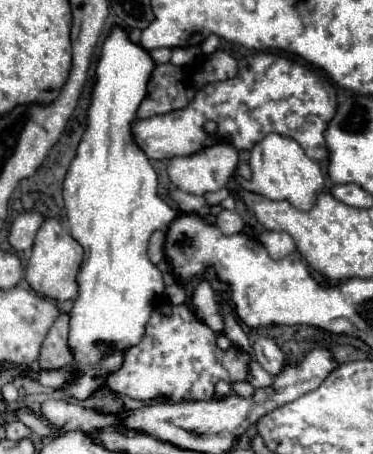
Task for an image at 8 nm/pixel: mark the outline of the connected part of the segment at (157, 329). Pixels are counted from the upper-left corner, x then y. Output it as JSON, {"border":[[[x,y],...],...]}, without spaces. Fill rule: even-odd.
{"border":[[[176,305],[170,311],[152,311],[142,341],[126,351],[122,367],[108,377],[108,387],[120,395],[132,399],[200,399],[208,401],[214,397],[214,387],[220,379],[234,383],[246,381],[250,355],[238,347],[228,351],[218,349],[214,331],[200,323],[186,305]]]}

